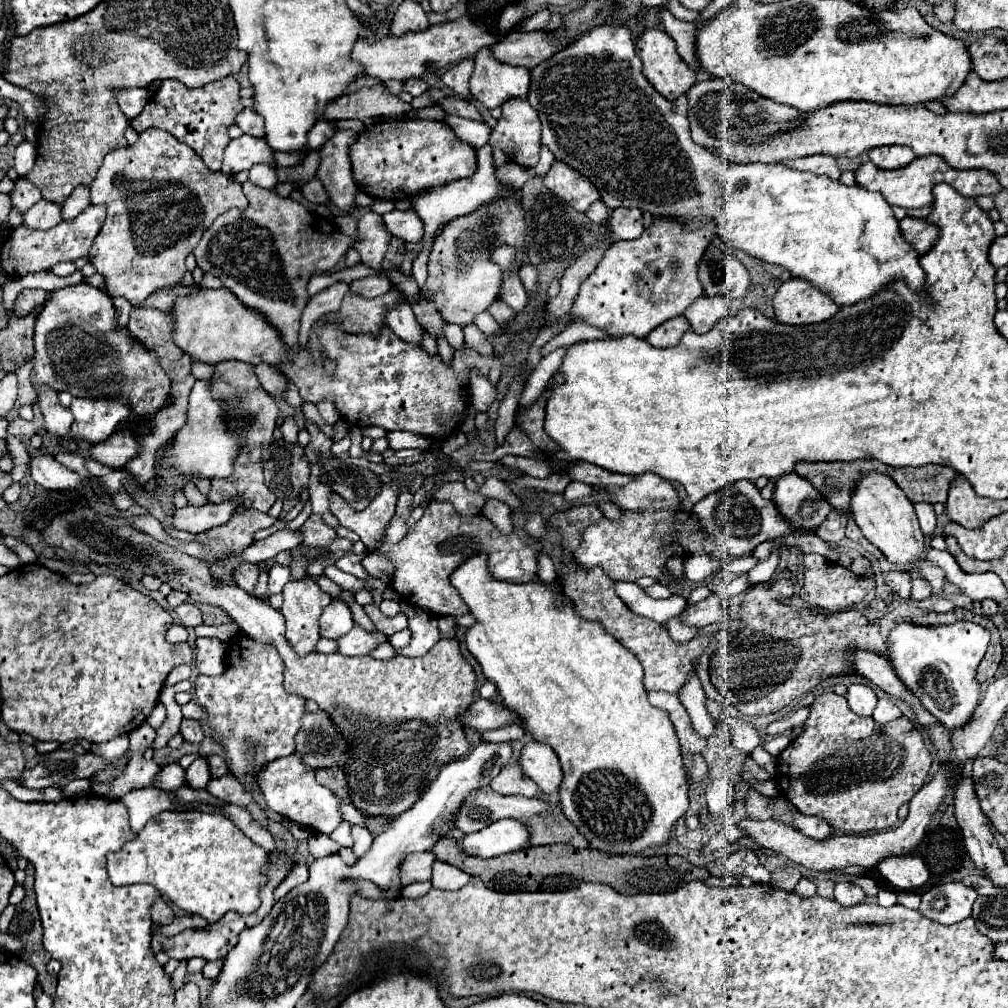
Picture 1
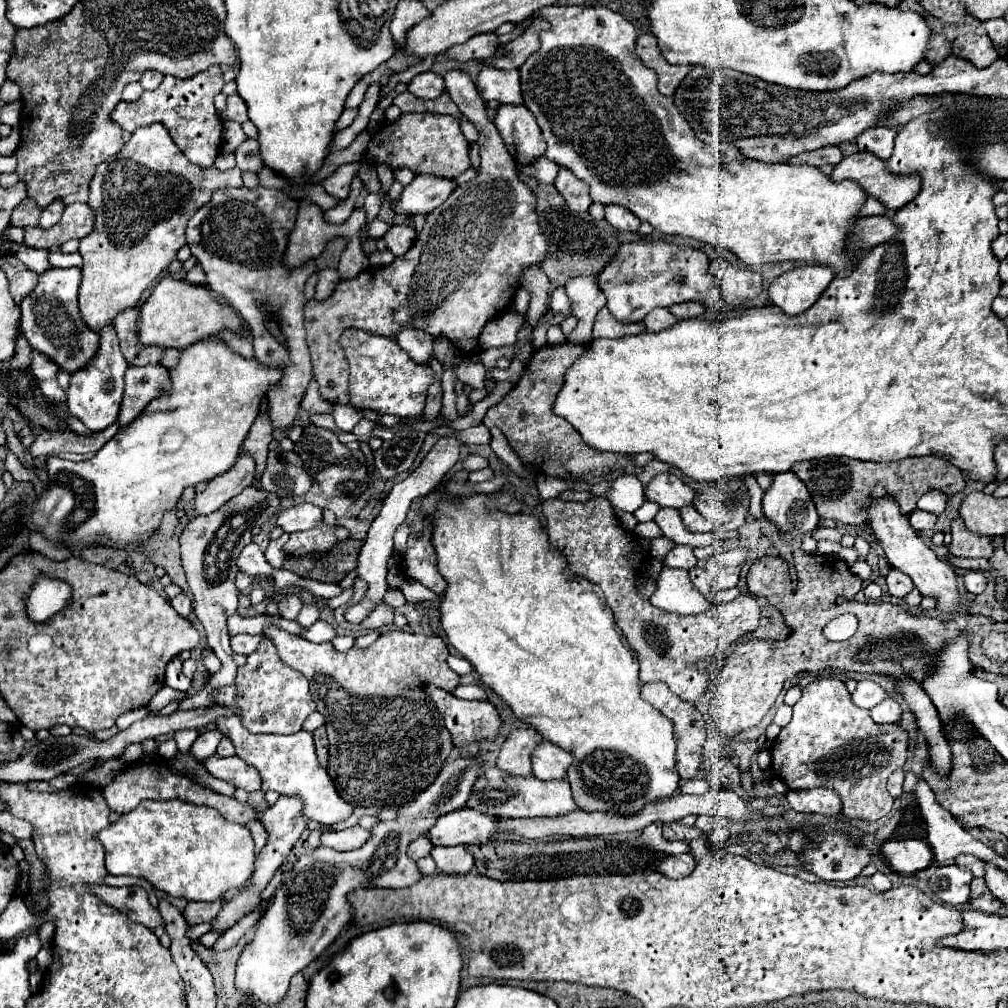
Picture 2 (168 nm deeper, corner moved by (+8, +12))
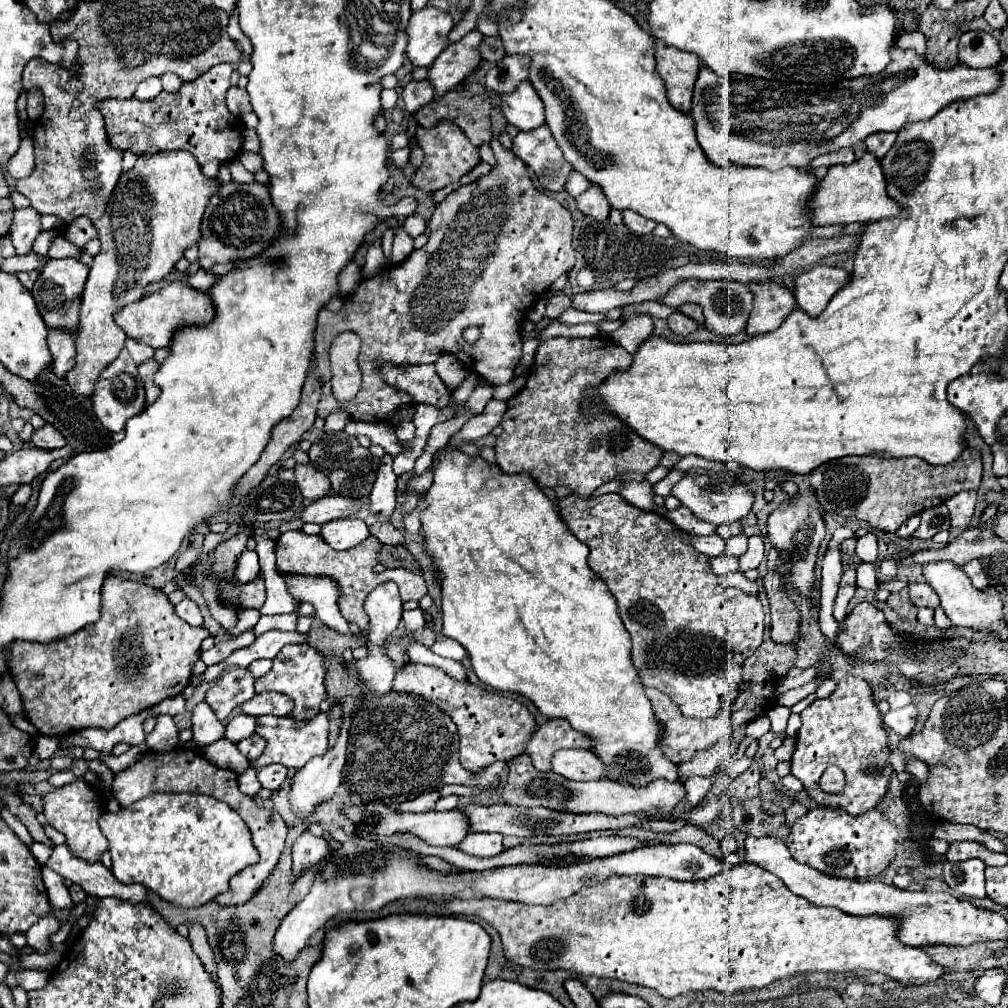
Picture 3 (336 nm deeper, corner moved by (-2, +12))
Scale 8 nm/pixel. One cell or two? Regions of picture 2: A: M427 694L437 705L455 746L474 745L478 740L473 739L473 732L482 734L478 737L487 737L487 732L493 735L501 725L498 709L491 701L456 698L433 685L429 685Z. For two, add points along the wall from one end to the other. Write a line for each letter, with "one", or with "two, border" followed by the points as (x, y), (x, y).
A: one

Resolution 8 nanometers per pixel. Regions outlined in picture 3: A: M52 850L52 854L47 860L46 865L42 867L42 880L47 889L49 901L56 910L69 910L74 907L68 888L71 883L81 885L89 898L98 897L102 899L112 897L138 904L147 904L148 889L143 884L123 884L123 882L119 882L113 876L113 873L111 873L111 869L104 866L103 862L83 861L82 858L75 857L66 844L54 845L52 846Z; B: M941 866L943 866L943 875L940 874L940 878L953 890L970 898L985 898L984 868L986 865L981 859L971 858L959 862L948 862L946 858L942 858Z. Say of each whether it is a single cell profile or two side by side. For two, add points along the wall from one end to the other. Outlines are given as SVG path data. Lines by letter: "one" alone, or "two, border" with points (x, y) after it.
A: two, border (45, 866), (59, 873), (68, 884)
B: one

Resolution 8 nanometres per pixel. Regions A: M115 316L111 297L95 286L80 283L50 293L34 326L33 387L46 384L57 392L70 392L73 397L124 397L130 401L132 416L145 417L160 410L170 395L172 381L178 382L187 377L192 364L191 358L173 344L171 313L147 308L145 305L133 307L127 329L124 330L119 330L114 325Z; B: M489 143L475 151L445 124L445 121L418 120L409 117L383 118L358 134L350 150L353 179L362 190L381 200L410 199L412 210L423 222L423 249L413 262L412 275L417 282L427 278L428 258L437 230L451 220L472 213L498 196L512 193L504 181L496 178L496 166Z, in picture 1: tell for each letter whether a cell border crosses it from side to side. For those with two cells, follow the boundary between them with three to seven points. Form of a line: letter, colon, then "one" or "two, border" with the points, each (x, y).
A: two, border (127, 329), (128, 335), (134, 341), (153, 354), (171, 381)
B: two, border (476, 151), (476, 170), (471, 175), (452, 179), (428, 189), (422, 189), (410, 199)

